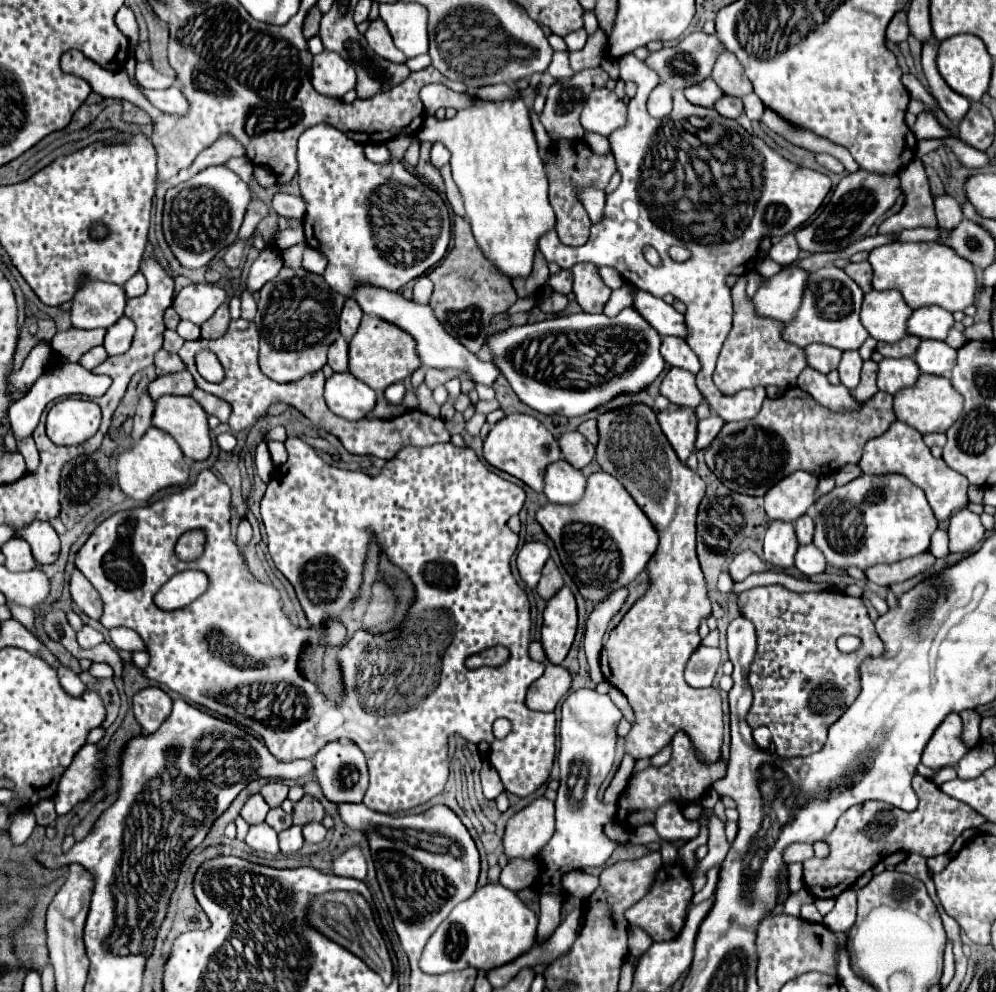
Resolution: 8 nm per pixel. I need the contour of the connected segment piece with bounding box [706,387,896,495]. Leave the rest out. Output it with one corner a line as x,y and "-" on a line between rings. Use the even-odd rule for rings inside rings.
790,387
782,397
766,397
754,419
726,423
720,435
706,449
706,465
722,479
724,485
730,487
730,491
766,495
774,483
794,471
806,471
820,477
832,475
846,463
858,463
864,443
882,435
894,419
892,395
884,391
878,391
868,399
860,411
840,415
816,403
810,393

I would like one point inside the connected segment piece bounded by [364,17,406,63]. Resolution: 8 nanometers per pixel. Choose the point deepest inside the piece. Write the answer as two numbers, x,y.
378,37

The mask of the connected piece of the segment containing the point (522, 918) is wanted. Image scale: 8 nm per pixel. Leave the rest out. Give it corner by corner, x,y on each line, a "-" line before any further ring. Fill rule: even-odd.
488,883
474,891
474,895
462,901
440,923
440,927
428,939
420,967
426,973
448,973
464,967
490,971
502,967
516,957
528,953
536,939
538,917
518,899
518,895
500,883

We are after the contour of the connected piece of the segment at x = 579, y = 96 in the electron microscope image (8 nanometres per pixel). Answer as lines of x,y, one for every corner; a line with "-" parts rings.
578,71
576,75
572,75
572,79
566,81
558,81
548,89
548,97
546,97
546,107
540,113
540,121
546,127
546,131
552,135
552,139
558,137
566,137
566,139
582,139
584,137
584,127
580,125
580,113
582,107
588,101
588,95
594,89
602,89
608,83
608,75
602,75
602,71

